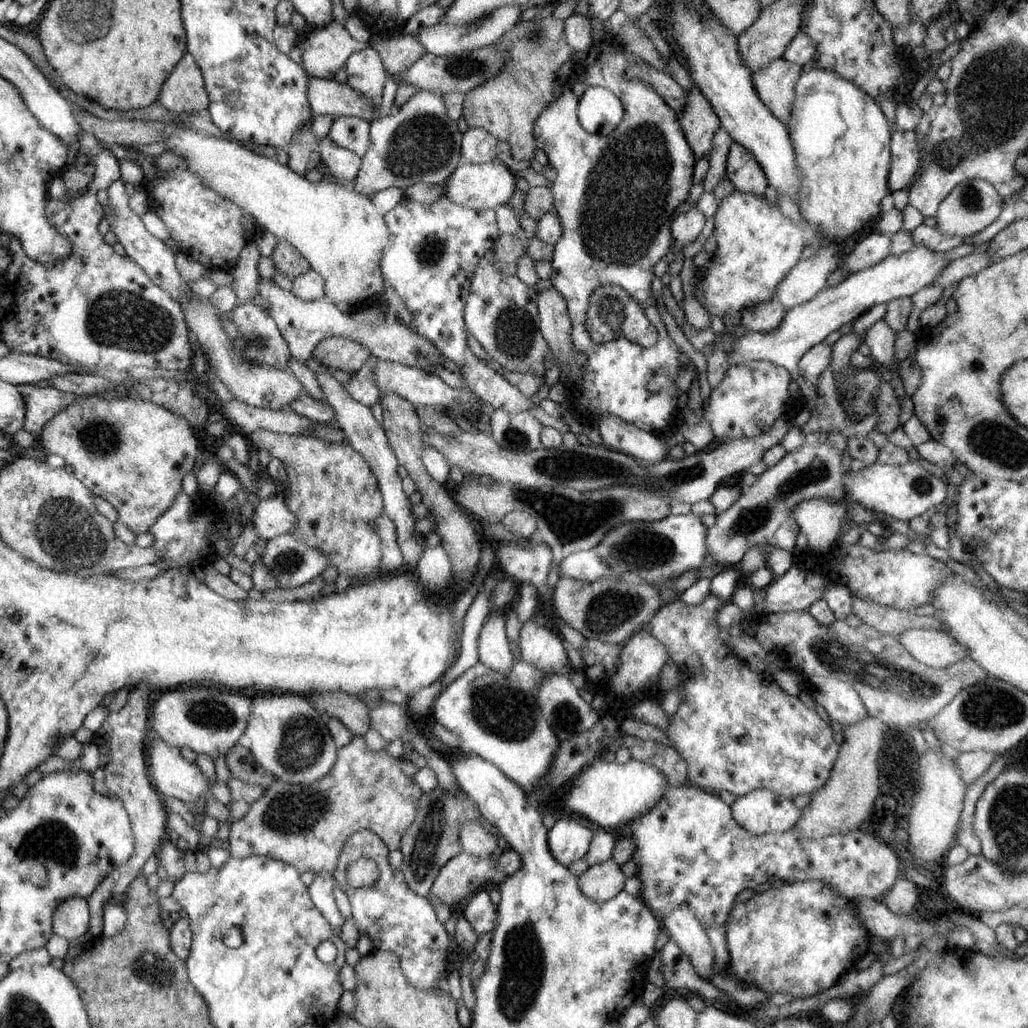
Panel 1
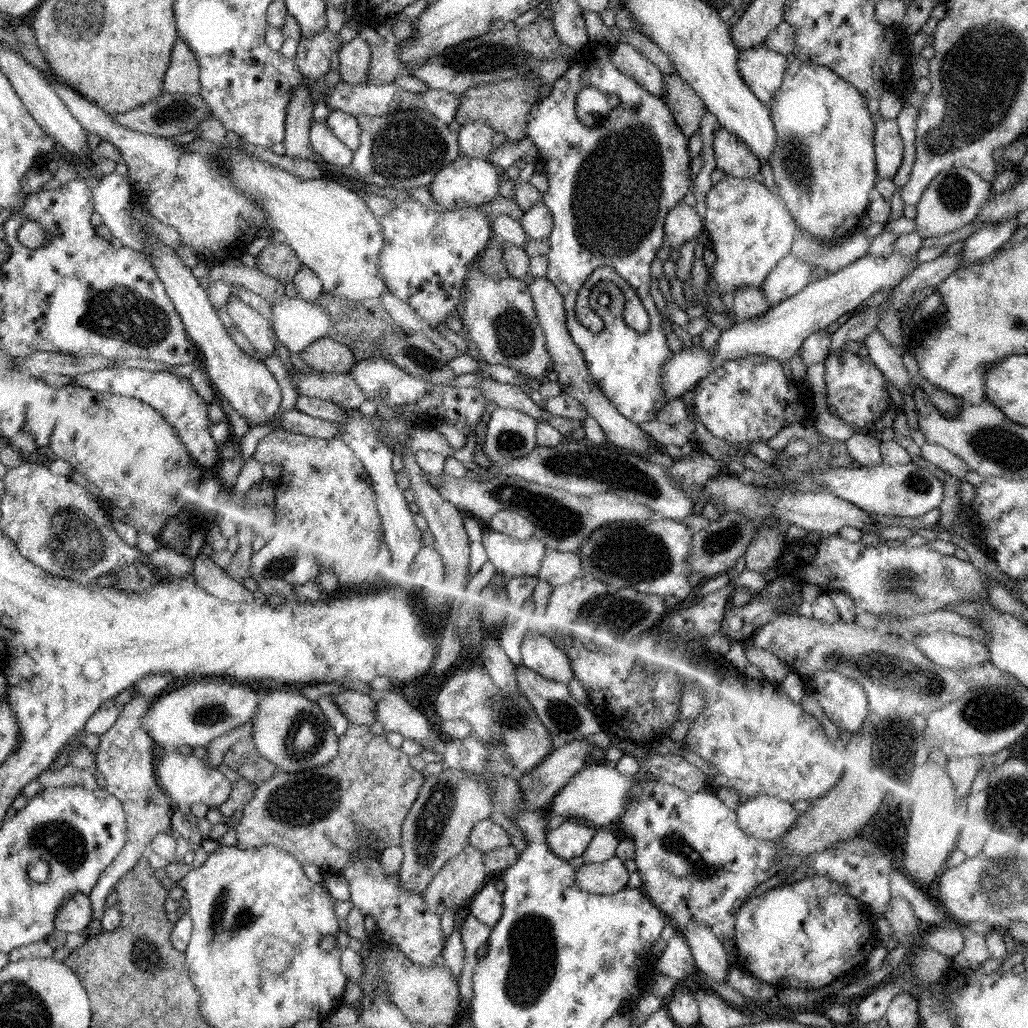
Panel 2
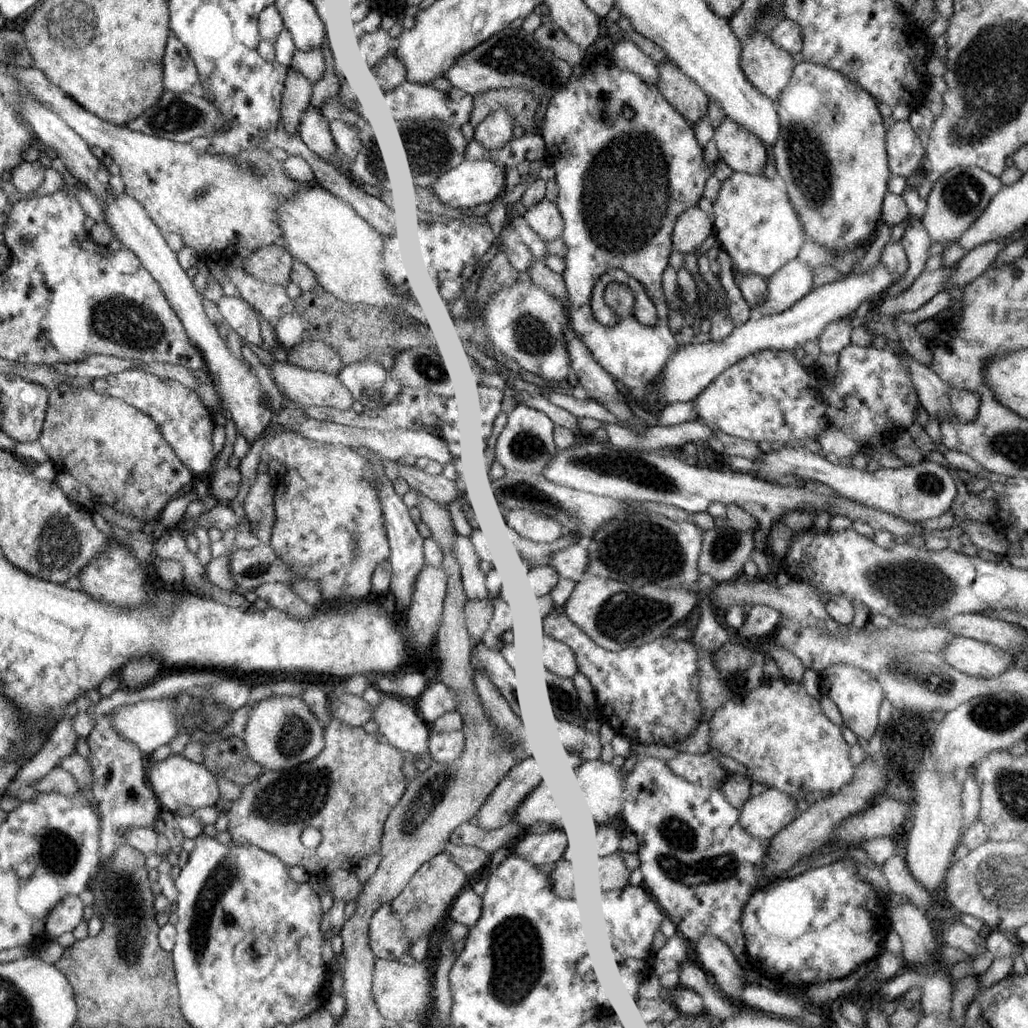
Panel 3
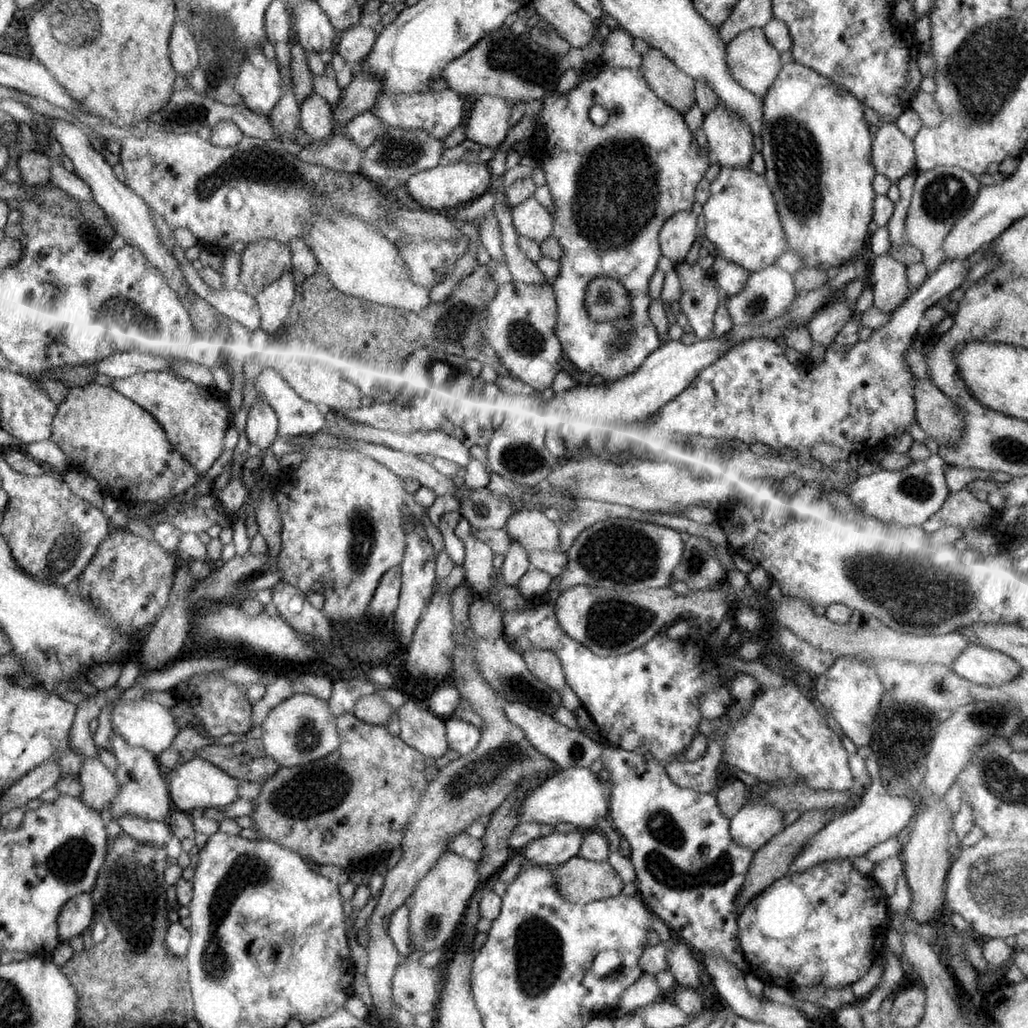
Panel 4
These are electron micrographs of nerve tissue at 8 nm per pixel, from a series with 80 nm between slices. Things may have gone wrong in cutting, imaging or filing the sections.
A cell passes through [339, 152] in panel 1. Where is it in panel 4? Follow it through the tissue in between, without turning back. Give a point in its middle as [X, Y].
[316, 121]

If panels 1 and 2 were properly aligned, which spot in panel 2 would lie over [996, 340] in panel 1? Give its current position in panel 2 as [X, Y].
[988, 339]

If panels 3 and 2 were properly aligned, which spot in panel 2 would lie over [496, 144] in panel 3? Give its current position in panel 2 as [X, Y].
[485, 144]

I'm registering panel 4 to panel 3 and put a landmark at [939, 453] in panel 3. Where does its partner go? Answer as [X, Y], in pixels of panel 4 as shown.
[926, 454]

